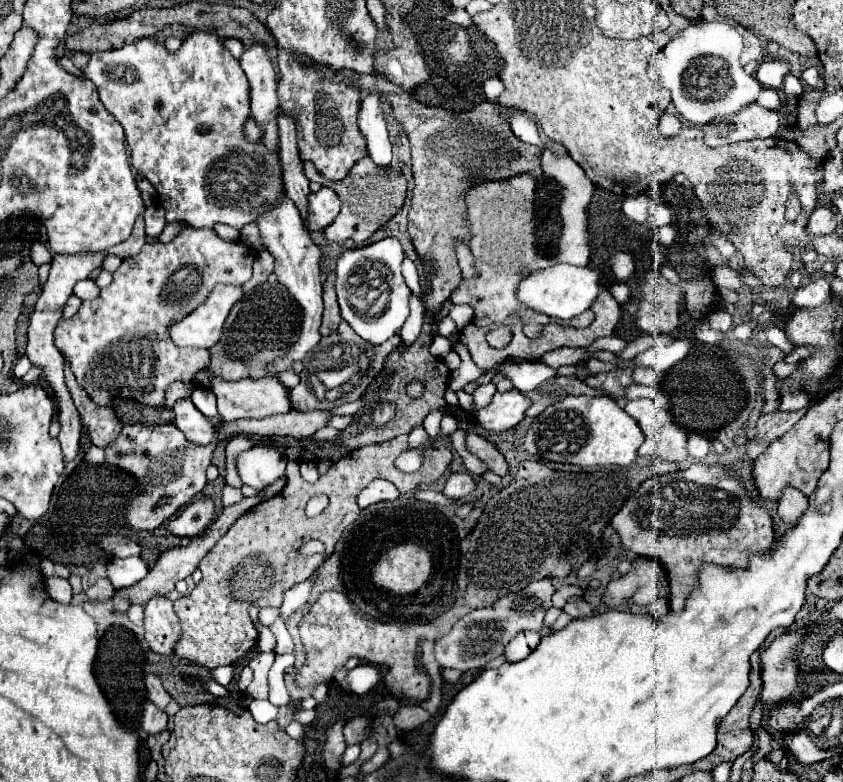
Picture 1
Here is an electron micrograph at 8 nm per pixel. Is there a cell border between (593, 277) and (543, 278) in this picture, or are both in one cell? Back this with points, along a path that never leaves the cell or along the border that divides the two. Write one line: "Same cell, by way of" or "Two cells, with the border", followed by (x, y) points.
Same cell, by way of (568, 284)

